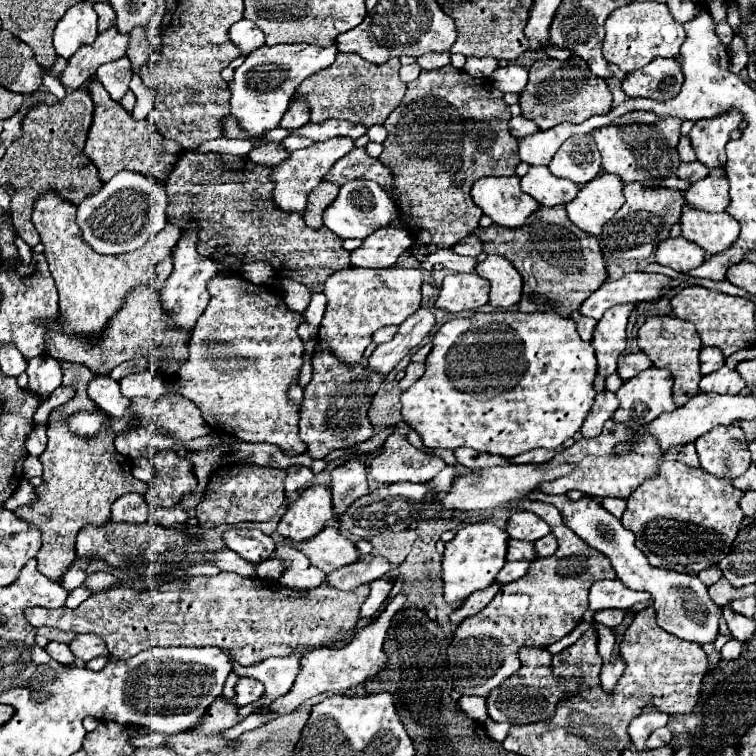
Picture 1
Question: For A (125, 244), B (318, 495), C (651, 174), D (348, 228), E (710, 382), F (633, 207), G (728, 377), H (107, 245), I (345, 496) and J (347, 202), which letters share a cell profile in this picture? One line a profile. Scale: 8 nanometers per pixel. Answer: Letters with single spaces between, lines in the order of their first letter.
A H
B
C
D J
E G
F
I

